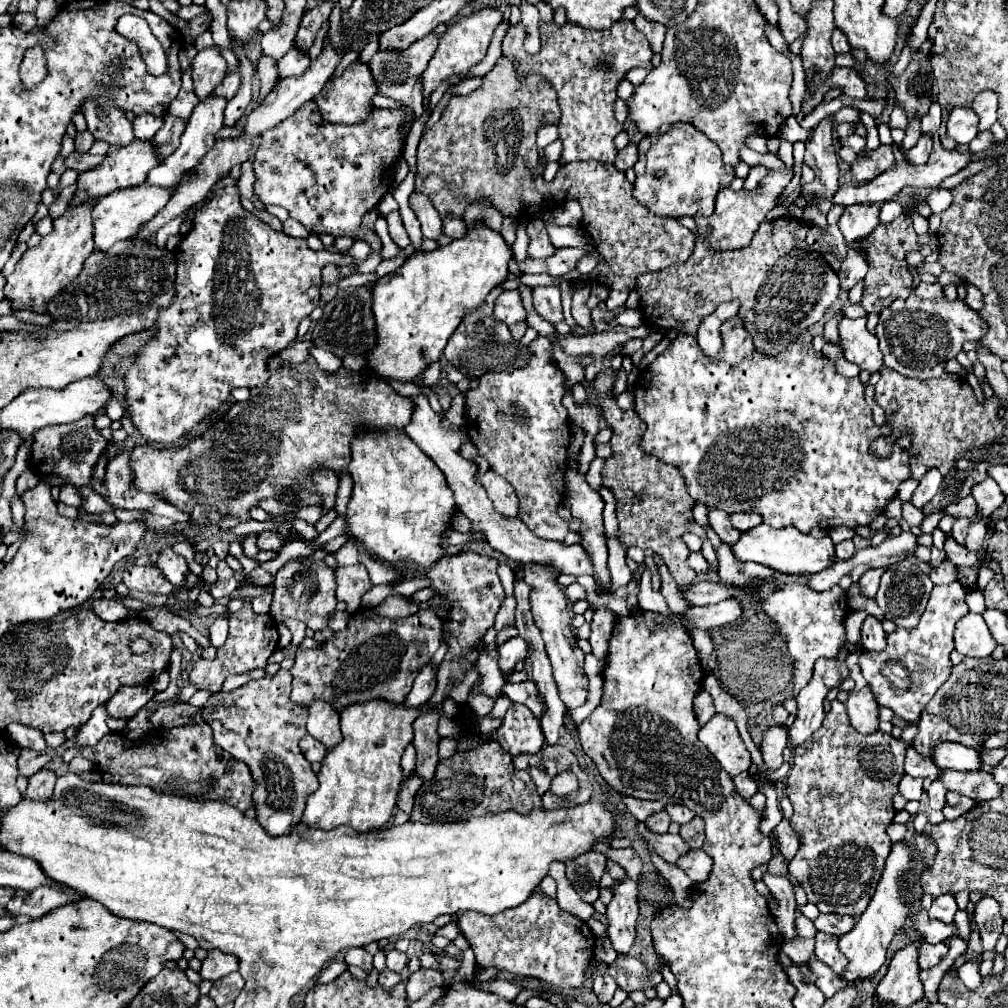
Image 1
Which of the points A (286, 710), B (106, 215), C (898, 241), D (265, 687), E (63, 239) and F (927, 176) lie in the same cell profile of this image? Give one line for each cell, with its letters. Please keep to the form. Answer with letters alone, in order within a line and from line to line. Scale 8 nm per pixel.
A D
B
C
E
F

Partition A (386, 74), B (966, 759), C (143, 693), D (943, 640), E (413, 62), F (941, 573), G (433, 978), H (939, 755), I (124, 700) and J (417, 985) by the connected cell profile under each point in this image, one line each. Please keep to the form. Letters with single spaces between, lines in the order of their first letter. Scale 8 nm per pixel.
A E
B H
C I
D
F
G J

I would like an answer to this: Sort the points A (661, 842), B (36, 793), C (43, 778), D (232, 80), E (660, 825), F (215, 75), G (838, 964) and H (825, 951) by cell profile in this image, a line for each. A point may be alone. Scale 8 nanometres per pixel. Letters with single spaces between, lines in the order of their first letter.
A
B C
D
E
F
G H

